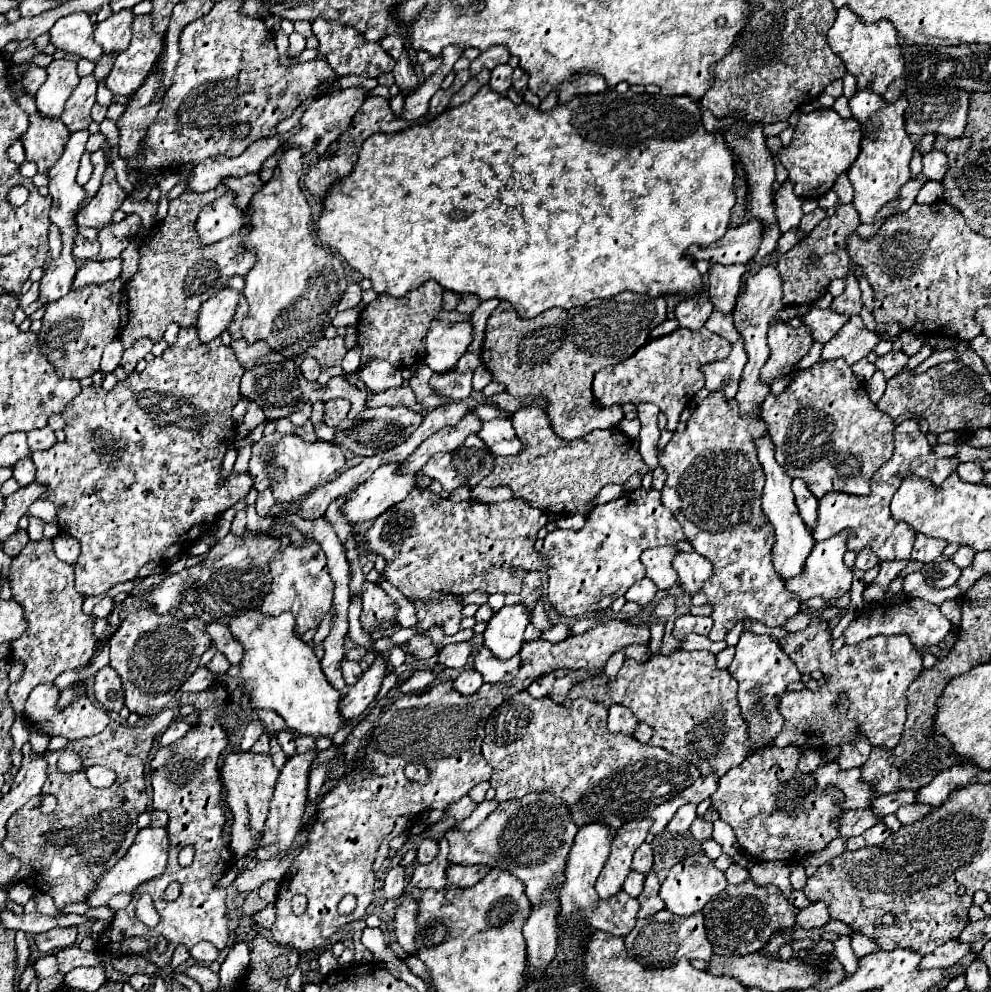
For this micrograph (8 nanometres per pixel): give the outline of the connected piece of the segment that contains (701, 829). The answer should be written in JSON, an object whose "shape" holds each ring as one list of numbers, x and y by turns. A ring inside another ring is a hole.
{"shape":[[698,817,698,819,692,823,690,831,692,831,692,835,696,837,696,841,702,843,704,839,710,839,710,837,712,837,712,823,708,823,708,821,704,821,702,817]]}

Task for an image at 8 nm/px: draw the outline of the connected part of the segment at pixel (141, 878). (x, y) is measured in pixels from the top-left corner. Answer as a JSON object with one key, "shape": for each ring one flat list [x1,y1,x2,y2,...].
{"shape":[[164,827,140,829,132,847,128,849,128,853,110,871,106,871,100,877,100,883,96,883,96,891,92,891,92,895,88,895,86,903,90,907,100,907,100,905,106,905,112,895,132,893,140,883,158,877,166,869,166,857,168,857,168,833,166,833,166,829]]}

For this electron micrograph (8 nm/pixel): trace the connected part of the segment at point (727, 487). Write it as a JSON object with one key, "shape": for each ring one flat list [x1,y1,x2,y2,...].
{"shape":[[710,393,690,415,684,433,676,433,664,451,658,455,660,465,666,469,668,479,662,489,662,503,680,521,692,547,704,555,714,565,714,575,706,581,704,593,714,609,714,627,710,631,710,641,724,641,728,631,744,619,764,623,768,627,780,627,784,621,800,611,800,597,792,595,776,569,772,567,772,525,764,519,762,511,762,487,764,473,758,463,756,439,764,435,766,423,762,419,740,417,736,411,736,401,728,401,724,393]]}

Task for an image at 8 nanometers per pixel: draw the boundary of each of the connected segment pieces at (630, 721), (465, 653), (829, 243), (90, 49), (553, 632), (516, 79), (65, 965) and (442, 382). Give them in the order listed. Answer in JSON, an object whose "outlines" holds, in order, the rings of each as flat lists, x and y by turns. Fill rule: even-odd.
{"outlines":[[[612,705,610,707,610,719,608,719,612,733,626,733,634,735,638,727,638,719,632,715,632,711,624,705]],[[450,643,440,651,440,663,452,669,464,669,470,663,474,647,470,643]],[[851,203,840,205,833,216,824,218,804,241,800,241,794,249,790,249,788,253,784,253,778,259,778,271,782,277,782,289,784,289,782,303,786,307,790,307,790,305,812,305,820,297,826,295,830,281,840,279,840,277,848,277,850,255,846,251,844,239,860,223,859,215],[804,261,808,265,804,265]],[[72,13,58,19,48,33,50,33,50,43,60,51,76,53,90,61,102,57,100,45,92,39,94,25,90,23,90,17,84,13]],[[562,623,544,629,542,635,540,635,542,641,562,641,562,639,566,639,566,637,568,637,568,627,562,625]],[[520,67,514,69,514,75,512,75,512,87,514,87,520,95,524,95,524,91,528,89,528,75,524,73,524,69,520,69]],[[78,947,60,949,56,953,56,959,58,959,58,969,62,973,68,973,78,965,98,965,98,963,102,963,102,957,98,953,86,953,86,951,80,951]],[[456,369,448,373,432,373,430,387,450,401,462,401,472,393,472,373,458,373]]]}

